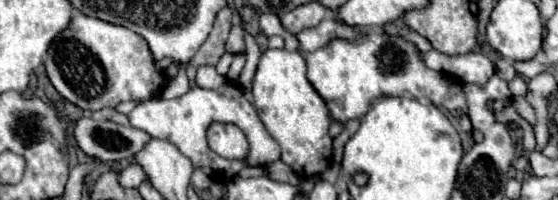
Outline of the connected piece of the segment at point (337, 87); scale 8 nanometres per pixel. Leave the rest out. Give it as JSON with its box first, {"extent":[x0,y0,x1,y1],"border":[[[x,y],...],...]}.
{"extent":[306,30,468,122],"border":[[[368,30],[354,40],[334,38],[324,48],[306,54],[306,64],[310,84],[324,98],[332,116],[340,122],[350,118],[362,118],[368,112],[372,100],[380,96],[414,96],[416,100],[428,98],[434,106],[442,106],[454,116],[468,114],[462,82],[458,80],[456,94],[450,86],[454,84],[454,76],[430,70],[424,64],[422,52],[416,48],[414,42],[408,42],[406,38],[390,34],[386,30]]]}

